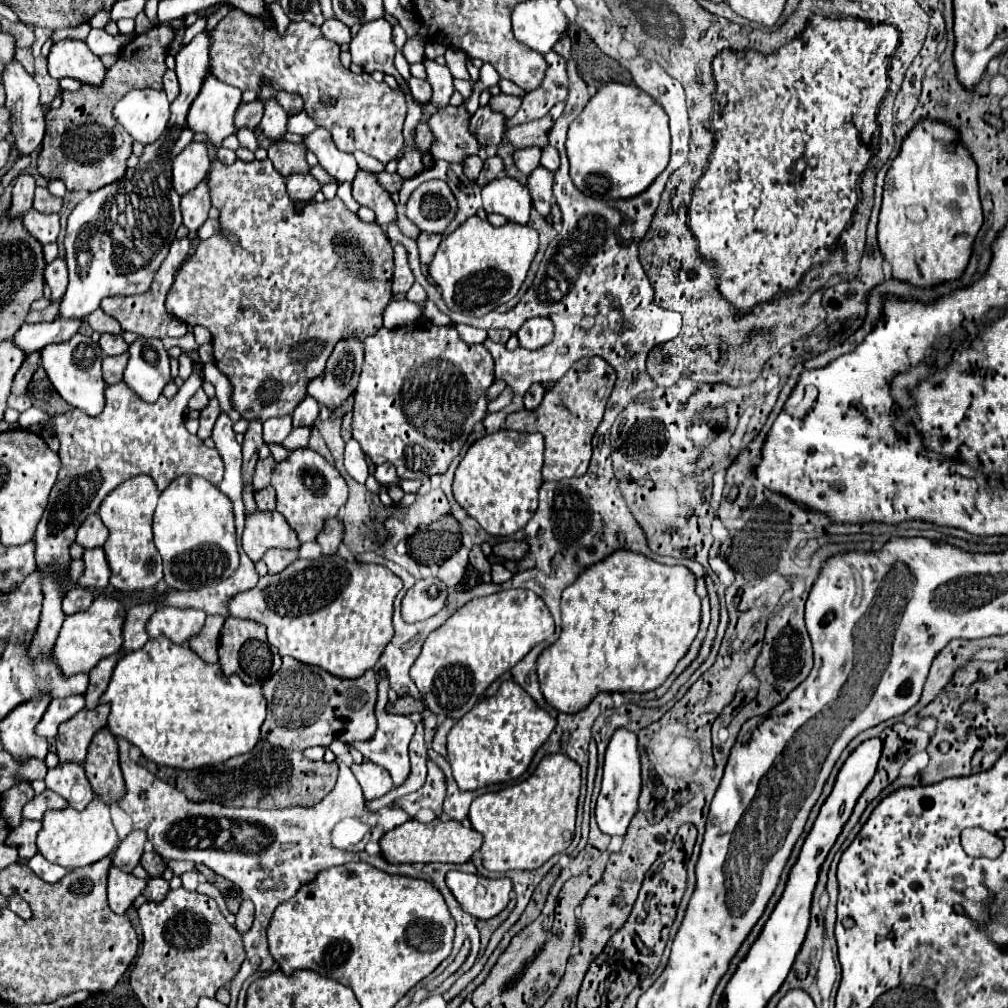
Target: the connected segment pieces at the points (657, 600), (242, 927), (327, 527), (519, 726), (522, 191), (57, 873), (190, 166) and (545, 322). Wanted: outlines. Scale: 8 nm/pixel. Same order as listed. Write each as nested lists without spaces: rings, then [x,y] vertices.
[[[616,550],[608,558],[588,566],[588,570],[584,570],[578,576],[578,580],[562,592],[562,602],[560,602],[562,632],[560,632],[560,638],[538,656],[538,682],[540,682],[540,690],[546,698],[546,702],[552,708],[556,708],[558,712],[574,714],[574,712],[584,710],[584,706],[588,706],[594,700],[594,696],[602,690],[604,692],[650,692],[650,690],[656,690],[658,686],[662,686],[664,680],[670,676],[670,672],[674,670],[674,666],[678,664],[678,660],[688,652],[692,640],[698,634],[700,596],[696,594],[694,584],[696,584],[696,578],[686,566],[664,566],[664,564],[658,564],[658,562],[646,558],[646,556],[640,556],[640,554],[634,554],[634,552],[628,552],[628,550]]]
[[[244,900],[240,904],[238,914],[236,914],[236,928],[238,928],[238,932],[246,932],[252,926],[252,920],[254,920],[254,906],[252,906],[250,900]]]
[[[332,518],[324,524],[324,530],[316,538],[316,542],[322,548],[322,554],[336,554],[340,542],[342,542],[342,532],[344,530],[342,530],[338,518]]]
[[[512,680],[502,682],[500,690],[492,698],[478,702],[468,714],[464,714],[456,722],[456,726],[448,734],[448,762],[452,766],[458,788],[476,790],[476,788],[482,788],[488,784],[510,782],[510,780],[520,778],[524,774],[524,770],[528,768],[528,764],[532,762],[536,750],[552,734],[554,726],[556,726],[556,720],[546,710],[542,710],[520,684],[516,684]]]
[[[500,176],[482,188],[486,214],[502,214],[510,222],[526,224],[532,210],[528,188],[510,176]]]
[[[36,854],[34,858],[30,858],[28,860],[28,866],[34,870],[36,876],[40,876],[44,882],[50,882],[50,884],[62,880],[68,874],[68,870],[64,870],[62,866],[52,864],[46,858],[42,858],[42,854]]]
[[[190,142],[174,160],[172,186],[182,196],[202,182],[210,168],[206,146],[202,142]]]
[[[530,318],[516,332],[520,346],[528,348],[528,350],[546,346],[552,340],[552,334],[554,334],[554,326],[548,318]]]

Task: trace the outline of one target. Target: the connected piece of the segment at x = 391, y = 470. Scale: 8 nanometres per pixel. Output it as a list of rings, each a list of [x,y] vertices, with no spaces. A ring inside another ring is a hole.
[[[386,462],[386,464],[380,464],[378,468],[376,468],[376,480],[380,482],[380,484],[394,484],[396,480],[398,480],[398,474],[396,474],[396,468],[390,464],[390,462]]]

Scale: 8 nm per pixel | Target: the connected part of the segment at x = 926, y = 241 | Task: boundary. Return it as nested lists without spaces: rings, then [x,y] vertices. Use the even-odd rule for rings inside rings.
[[[920,122],[904,140],[900,154],[892,162],[886,184],[884,200],[878,216],[878,246],[892,270],[892,278],[906,282],[914,288],[930,290],[944,282],[954,282],[964,276],[964,270],[972,256],[972,246],[982,228],[982,208],[978,200],[978,182],[976,182],[976,164],[968,158],[956,132],[938,122]],[[952,204],[958,204],[958,212],[950,210]]]

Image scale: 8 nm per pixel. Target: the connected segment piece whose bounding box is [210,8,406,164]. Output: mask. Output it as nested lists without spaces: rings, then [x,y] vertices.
[[[234,8],[224,20],[218,22],[218,26],[210,34],[210,72],[216,74],[222,82],[244,90],[260,90],[260,82],[268,78],[276,90],[288,90],[298,92],[304,100],[304,110],[312,120],[324,128],[330,130],[334,144],[342,152],[356,152],[362,150],[368,156],[374,156],[382,164],[388,164],[398,156],[402,150],[404,138],[402,138],[402,126],[406,118],[406,96],[400,88],[392,90],[386,82],[376,82],[370,74],[352,74],[348,68],[344,68],[338,60],[340,46],[332,40],[328,40],[320,26],[312,26],[310,22],[290,22],[284,34],[278,34],[276,26],[266,24],[262,18],[246,14],[238,8]]]

